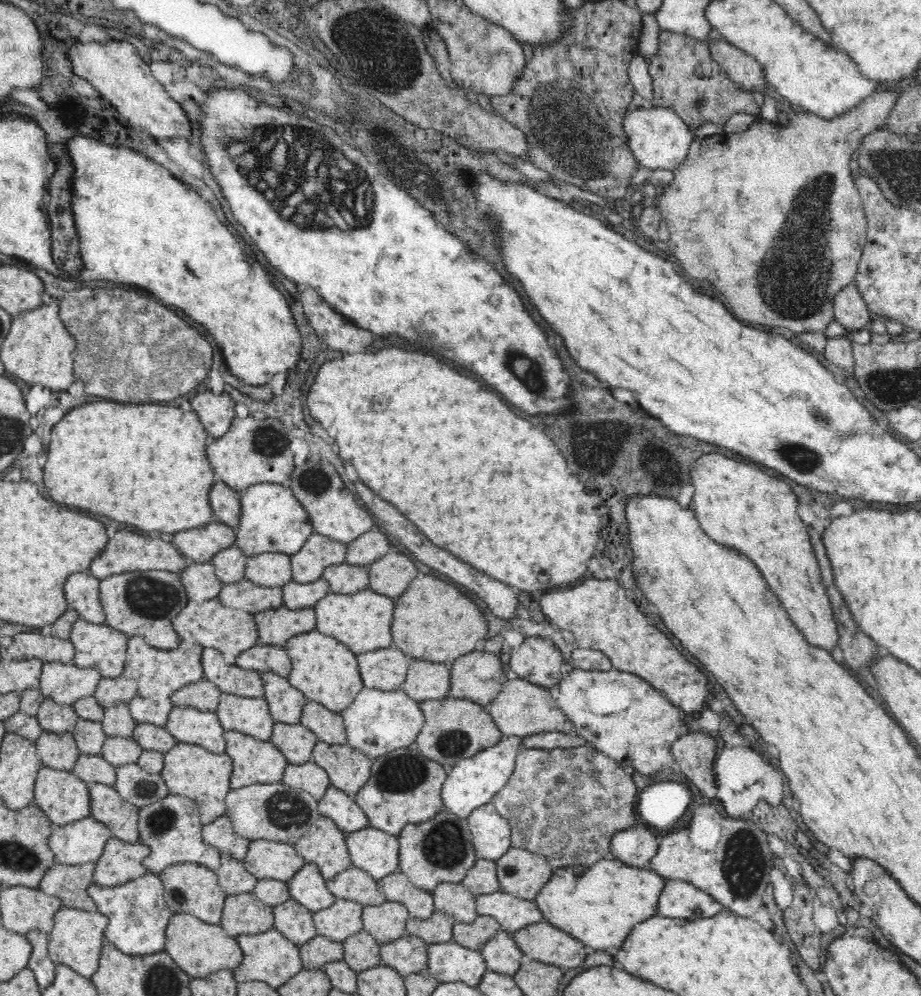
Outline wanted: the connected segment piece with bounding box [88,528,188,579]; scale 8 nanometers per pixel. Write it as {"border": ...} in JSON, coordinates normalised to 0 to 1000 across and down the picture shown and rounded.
{"border":[[[132,530],[124,540],[111,550],[111,554],[98,564],[97,576],[111,581],[124,576],[135,576],[137,573],[148,572],[180,572],[195,575],[204,568],[202,559],[193,554],[193,549],[178,544],[175,540],[156,540],[152,536],[135,533]]]}

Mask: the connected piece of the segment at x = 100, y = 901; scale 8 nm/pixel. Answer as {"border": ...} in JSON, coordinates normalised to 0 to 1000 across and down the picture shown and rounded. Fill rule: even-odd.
{"border":[[[162,876],[152,882],[122,891],[101,887],[94,890],[93,896],[102,904],[107,916],[115,919],[113,944],[119,949],[140,960],[179,955],[180,930],[189,916],[179,906],[177,886],[173,879]]]}

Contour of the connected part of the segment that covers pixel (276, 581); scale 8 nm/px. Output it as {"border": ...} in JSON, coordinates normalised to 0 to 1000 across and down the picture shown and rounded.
{"border":[[[282,555],[267,560],[264,573],[267,580],[284,589],[308,589],[317,583],[315,557]]]}

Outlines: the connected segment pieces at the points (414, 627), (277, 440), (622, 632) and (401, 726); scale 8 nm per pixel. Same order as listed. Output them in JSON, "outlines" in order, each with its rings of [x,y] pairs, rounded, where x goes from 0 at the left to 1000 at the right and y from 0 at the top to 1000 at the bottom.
{"outlines":[[[[455,576],[430,602],[423,633],[427,649],[446,663],[458,662],[488,668],[502,657],[508,657],[517,651],[517,645],[530,635],[530,624],[526,622],[521,610],[508,598],[499,596],[497,590],[471,578]]],[[[274,417],[263,421],[254,419],[245,436],[224,448],[225,462],[236,482],[254,493],[263,494],[284,485],[313,487],[319,475],[319,456],[315,451],[311,431],[306,424],[292,419]]],[[[641,580],[619,592],[590,597],[585,606],[592,620],[608,633],[619,633],[628,649],[654,654],[664,663],[667,671],[704,683],[740,715],[760,715],[769,705],[771,689],[767,679],[749,667],[714,631],[704,627],[704,620],[688,604],[673,600],[669,590]]],[[[394,690],[384,705],[369,717],[376,730],[377,747],[403,763],[426,753],[450,749],[461,723],[455,704],[447,703],[435,692],[408,693]]]]}

